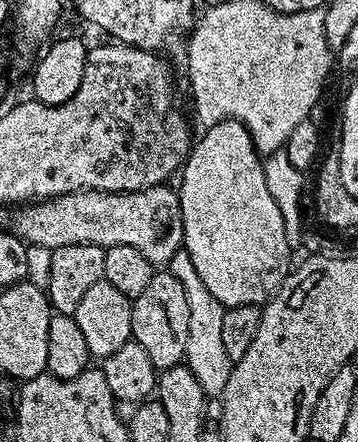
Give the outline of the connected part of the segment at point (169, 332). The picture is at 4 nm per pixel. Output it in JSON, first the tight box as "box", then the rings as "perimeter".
{"box":[130,270,188,370],"perimeter":[[[169,270],[155,271],[148,287],[139,296],[133,297],[130,309],[133,343],[144,346],[155,370],[171,368],[185,361],[188,346],[188,294],[184,294],[184,286],[180,286]]]}

